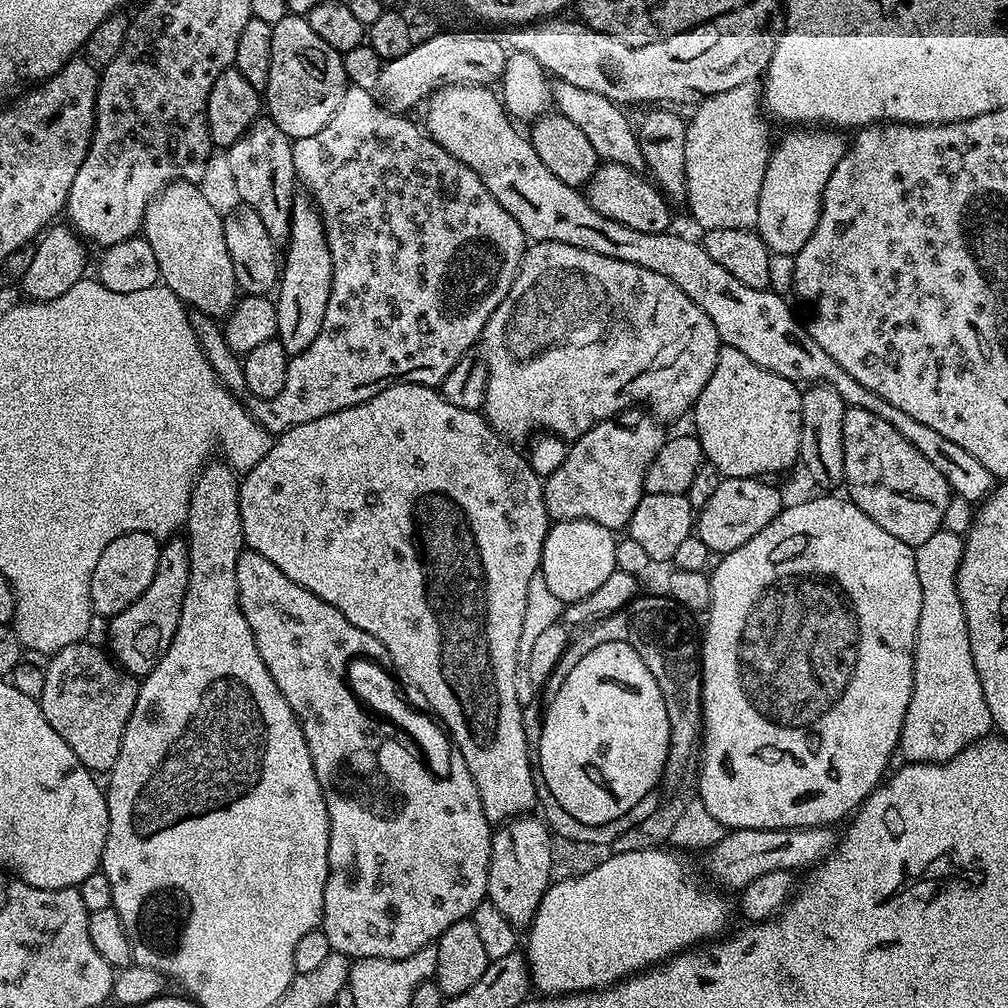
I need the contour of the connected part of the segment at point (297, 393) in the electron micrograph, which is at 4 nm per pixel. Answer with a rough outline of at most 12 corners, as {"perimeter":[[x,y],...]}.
{"perimeter":[[349,86],[294,170],[330,302],[279,434],[443,385],[526,251],[482,178]]}

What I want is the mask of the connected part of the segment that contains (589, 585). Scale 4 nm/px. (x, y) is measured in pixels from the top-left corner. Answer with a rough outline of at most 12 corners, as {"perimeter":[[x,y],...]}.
{"perimeter":[[555,521],[539,572],[562,602],[616,571],[613,529]]}

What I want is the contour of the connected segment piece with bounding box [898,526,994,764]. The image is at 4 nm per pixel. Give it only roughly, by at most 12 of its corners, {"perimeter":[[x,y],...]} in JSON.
{"perimeter":[[964,536],[915,545],[922,614],[899,755],[993,731],[958,598]]}

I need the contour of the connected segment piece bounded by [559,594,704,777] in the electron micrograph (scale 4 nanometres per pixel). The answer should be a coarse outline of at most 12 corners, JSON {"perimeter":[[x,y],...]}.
{"perimeter":[[637,595],[569,642],[642,654],[670,718],[669,777],[702,752],[704,669],[693,617]]}

